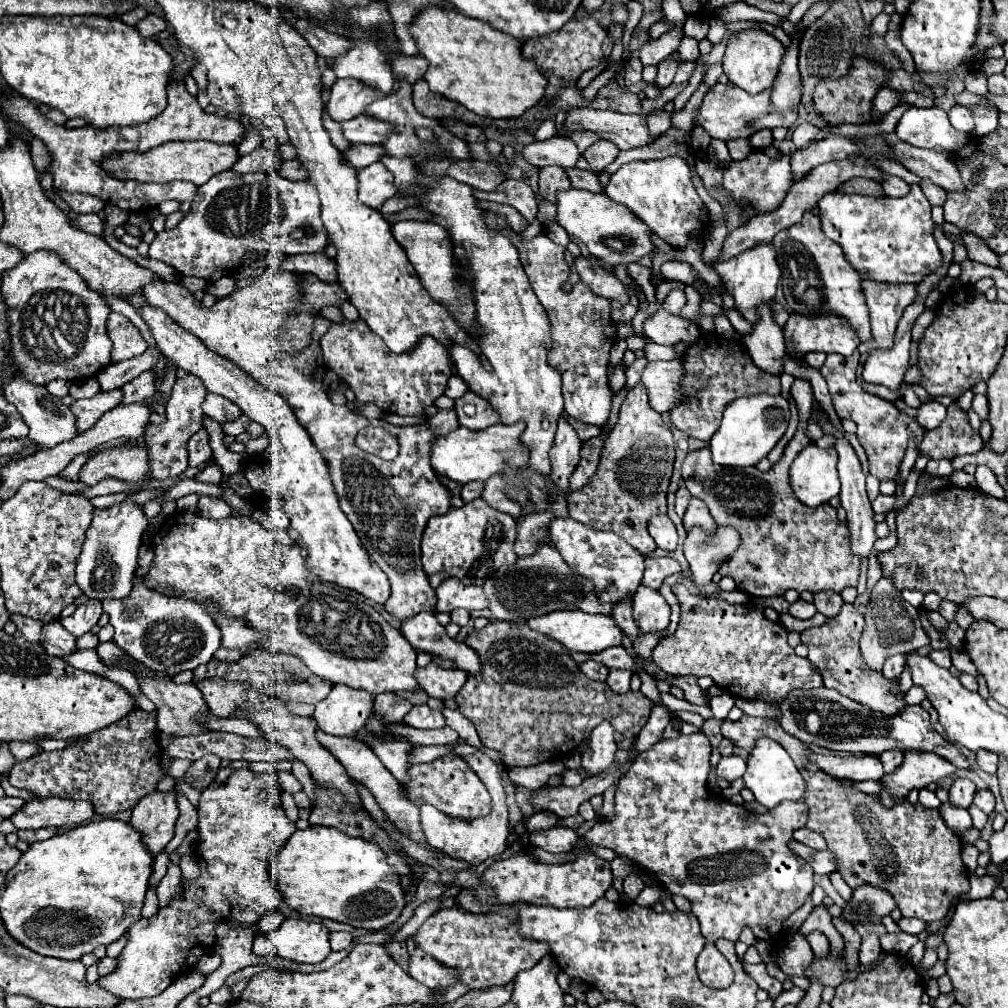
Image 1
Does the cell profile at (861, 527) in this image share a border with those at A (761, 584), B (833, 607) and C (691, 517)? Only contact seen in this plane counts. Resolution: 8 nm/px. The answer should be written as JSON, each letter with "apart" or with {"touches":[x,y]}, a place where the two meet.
{"A":{"touches":[850,541]},"B":"apart","C":"apart"}

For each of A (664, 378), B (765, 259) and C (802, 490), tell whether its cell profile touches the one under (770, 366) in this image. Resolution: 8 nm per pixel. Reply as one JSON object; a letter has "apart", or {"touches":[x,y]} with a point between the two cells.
{"A":"apart","B":{"touches":[758,311]},"C":"apart"}

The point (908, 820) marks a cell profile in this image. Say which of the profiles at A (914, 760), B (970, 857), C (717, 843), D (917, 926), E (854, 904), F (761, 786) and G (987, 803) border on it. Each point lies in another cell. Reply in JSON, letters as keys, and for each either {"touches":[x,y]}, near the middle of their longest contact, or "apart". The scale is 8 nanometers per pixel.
{"A":{"touches":[886,806]},"B":{"touches":[962,860]},"C":{"touches":[807,811]},"D":{"touches":[915,917]},"E":{"touches":[880,889]},"F":{"touches":[769,738]},"G":"apart"}

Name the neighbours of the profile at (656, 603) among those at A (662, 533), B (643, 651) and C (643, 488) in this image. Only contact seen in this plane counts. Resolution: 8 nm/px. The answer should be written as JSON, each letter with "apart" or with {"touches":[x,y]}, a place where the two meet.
{"A":"apart","B":{"touches":[652,632]},"C":"apart"}

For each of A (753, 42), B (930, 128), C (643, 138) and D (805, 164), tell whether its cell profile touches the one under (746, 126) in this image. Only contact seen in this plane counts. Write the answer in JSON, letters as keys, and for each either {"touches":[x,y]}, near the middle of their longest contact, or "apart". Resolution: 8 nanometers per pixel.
{"A":{"touches":[746,90]},"B":"apart","C":"apart","D":"apart"}

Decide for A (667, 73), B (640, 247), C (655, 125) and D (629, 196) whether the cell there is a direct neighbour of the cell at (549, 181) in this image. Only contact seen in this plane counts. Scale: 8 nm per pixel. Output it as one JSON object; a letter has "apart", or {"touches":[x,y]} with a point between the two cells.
{"A":"apart","B":{"touches":[559,191]},"C":"apart","D":"apart"}

